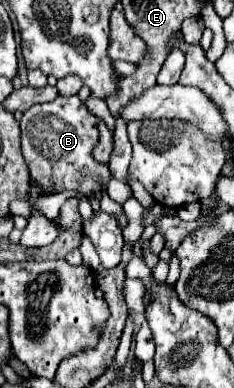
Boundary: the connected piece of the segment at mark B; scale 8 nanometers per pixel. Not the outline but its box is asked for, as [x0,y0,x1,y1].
[21,96,109,196]

